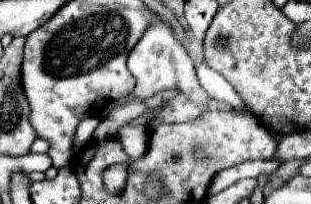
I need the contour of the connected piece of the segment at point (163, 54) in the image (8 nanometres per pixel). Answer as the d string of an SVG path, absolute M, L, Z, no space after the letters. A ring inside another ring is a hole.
M157 16L155 22L151 22L149 30L145 30L145 34L137 42L137 46L131 50L127 66L129 66L129 72L133 74L133 78L137 80L137 86L129 98L149 98L157 92L177 88L197 104L203 104L209 100L209 96L197 82L197 74L195 74L191 58L187 56L185 48L177 40L177 36L173 34L173 28L169 24L165 24L161 16Z

